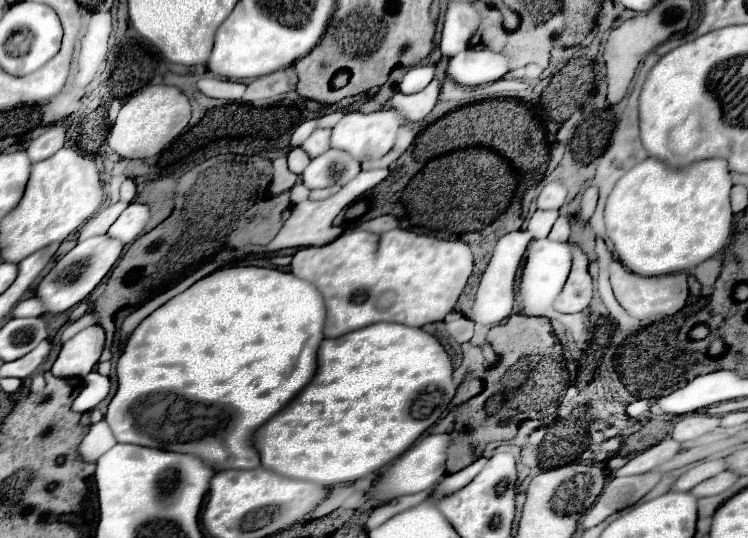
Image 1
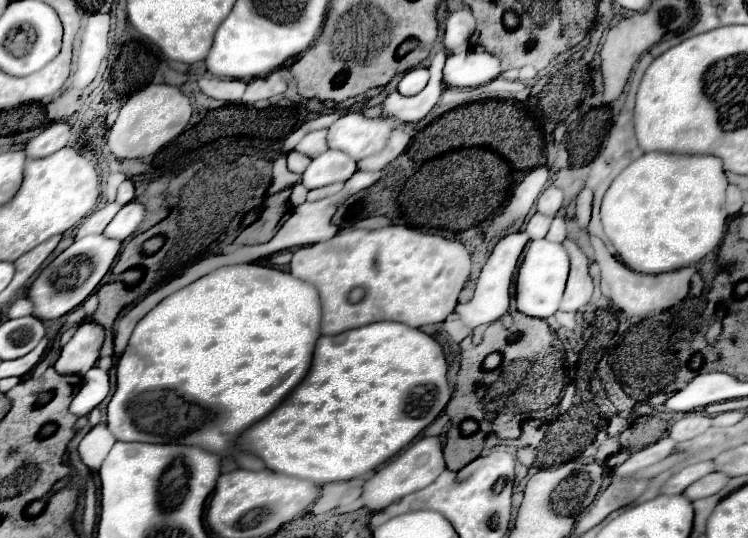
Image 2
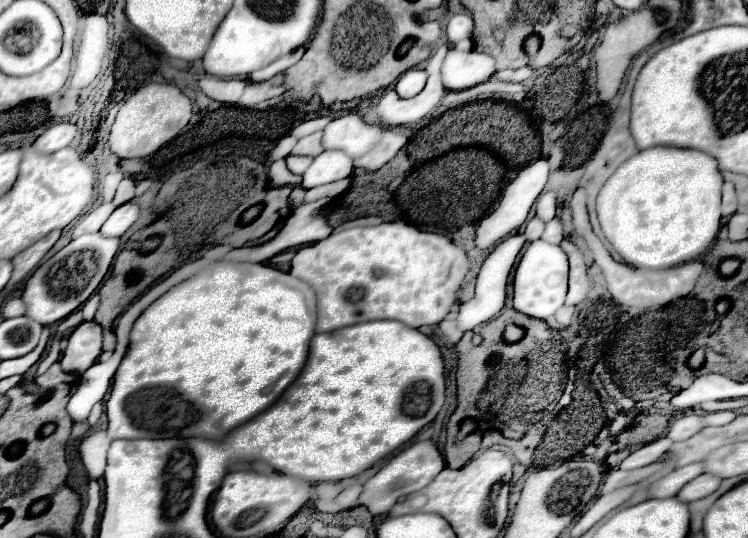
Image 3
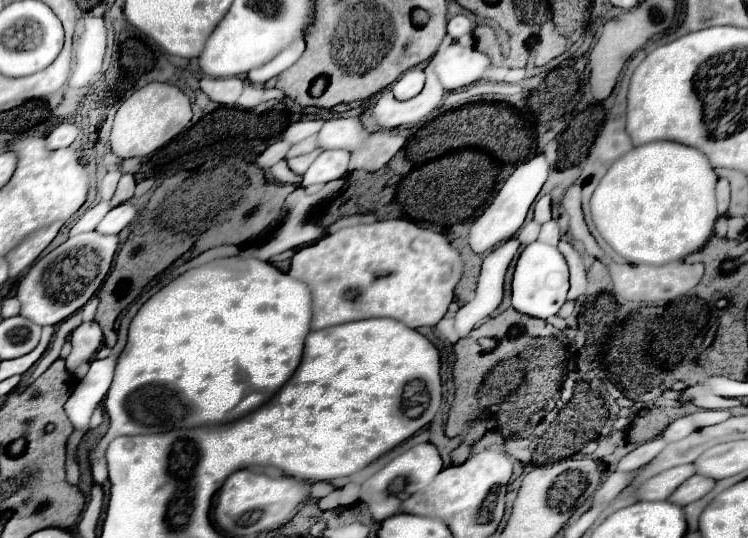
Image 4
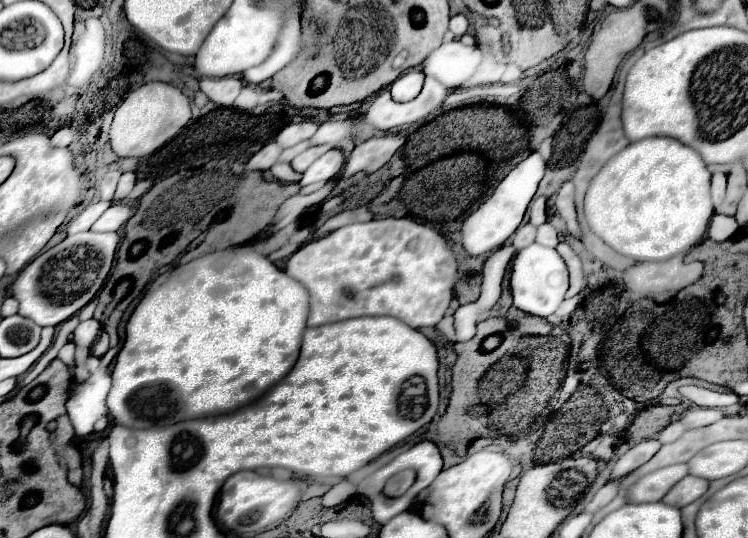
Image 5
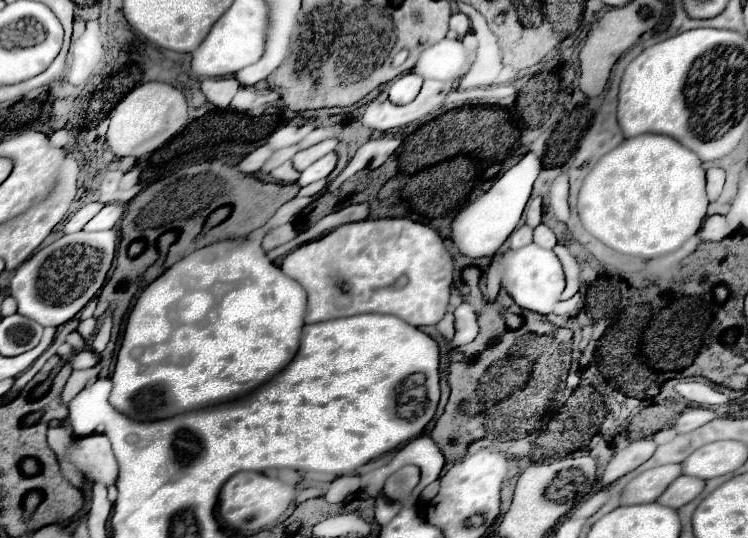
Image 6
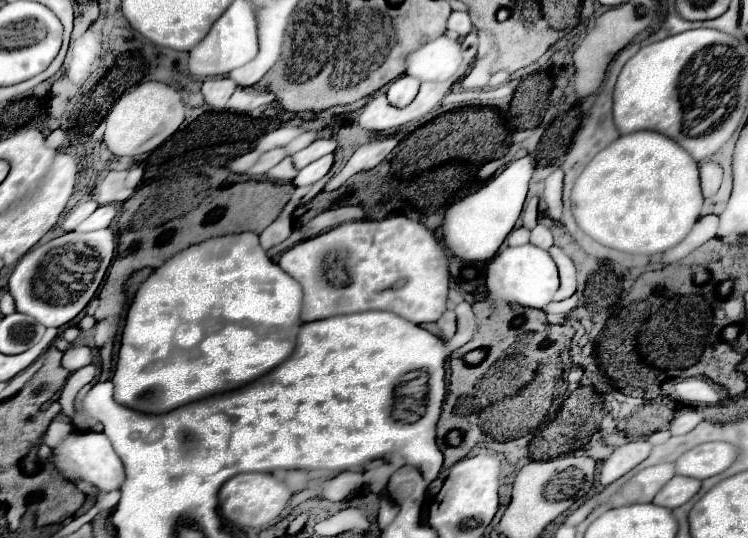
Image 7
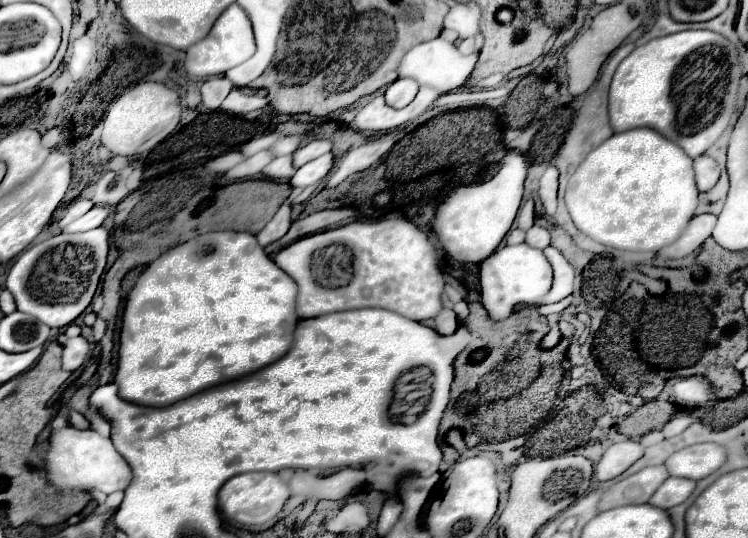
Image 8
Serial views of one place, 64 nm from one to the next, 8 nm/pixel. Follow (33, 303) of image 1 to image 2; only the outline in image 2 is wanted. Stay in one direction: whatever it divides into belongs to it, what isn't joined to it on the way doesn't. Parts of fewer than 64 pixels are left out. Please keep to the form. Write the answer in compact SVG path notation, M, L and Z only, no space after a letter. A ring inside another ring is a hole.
M26 298L14 300L8 306L8 318L18 318L18 316L28 316L32 312L32 302L28 302Z

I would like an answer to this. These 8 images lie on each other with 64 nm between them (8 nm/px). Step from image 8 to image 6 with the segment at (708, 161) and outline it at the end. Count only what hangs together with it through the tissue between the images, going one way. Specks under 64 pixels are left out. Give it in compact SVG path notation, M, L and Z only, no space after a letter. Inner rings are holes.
M708 168L706 170L706 192L708 198L714 202L724 186L724 170L722 168Z

